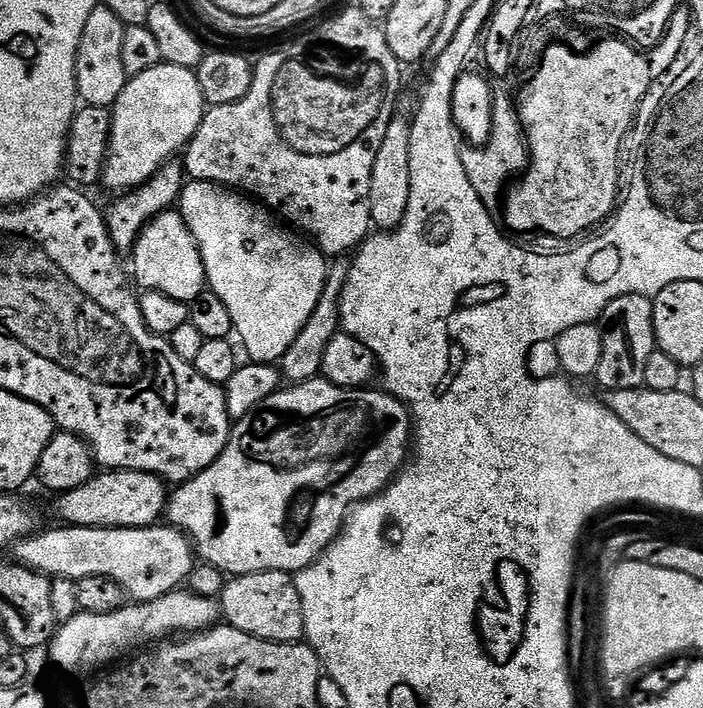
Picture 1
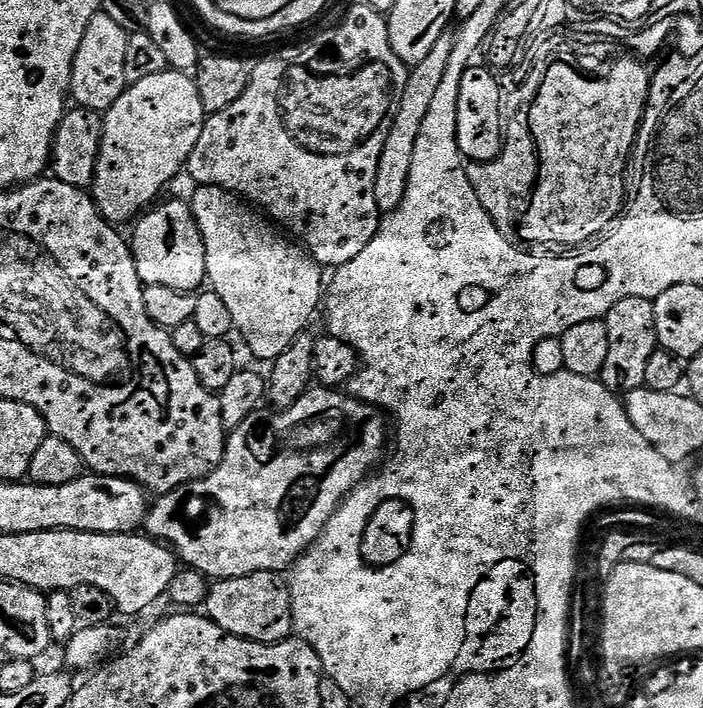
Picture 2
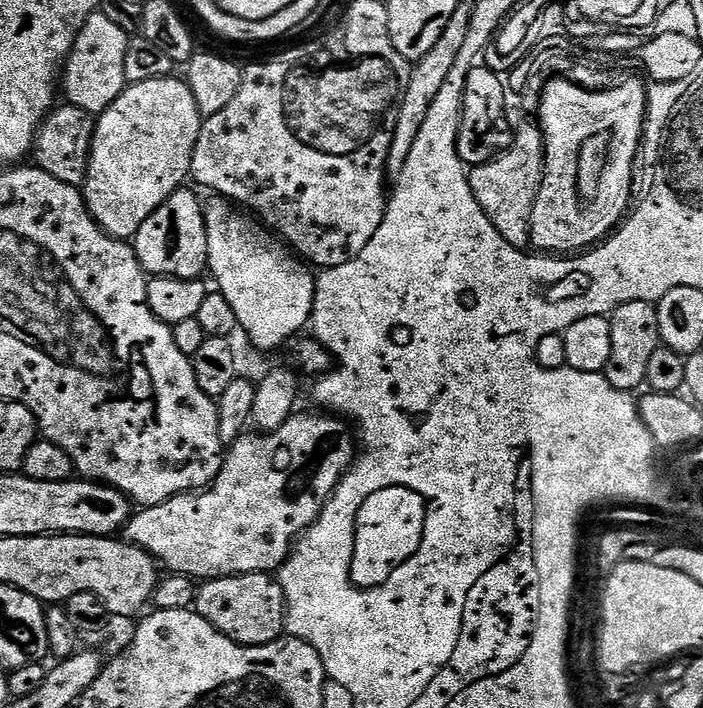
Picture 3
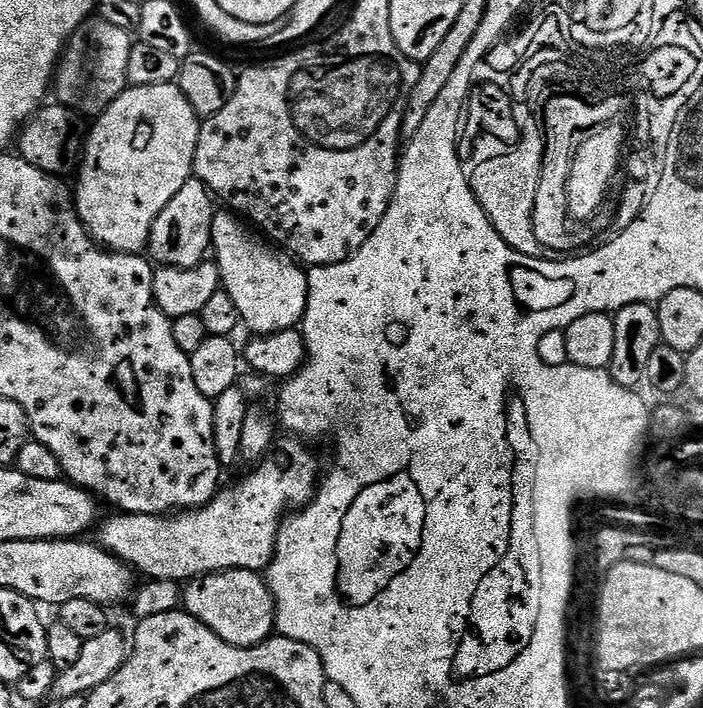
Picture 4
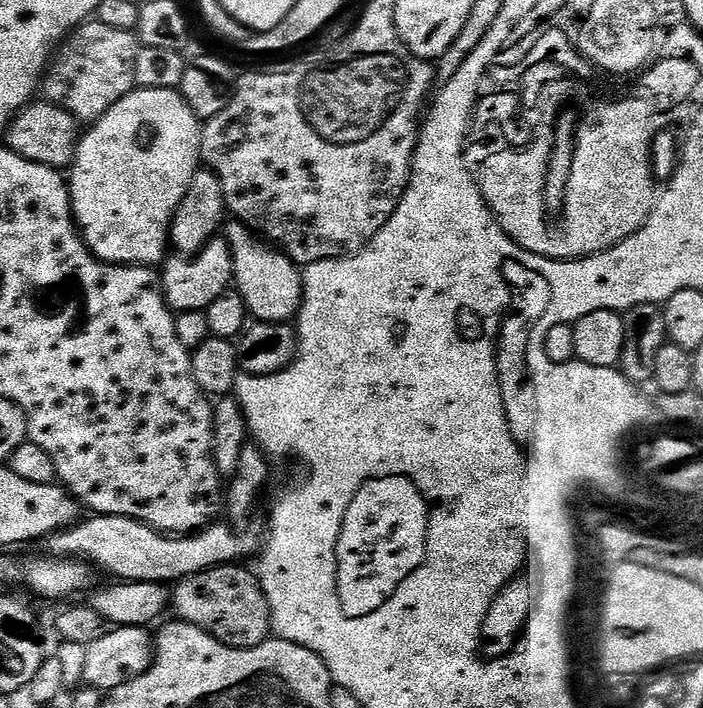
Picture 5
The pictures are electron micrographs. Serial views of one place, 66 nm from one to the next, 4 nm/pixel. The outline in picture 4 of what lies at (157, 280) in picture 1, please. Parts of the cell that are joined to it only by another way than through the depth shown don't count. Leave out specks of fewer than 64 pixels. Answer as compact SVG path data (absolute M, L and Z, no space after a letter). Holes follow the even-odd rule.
M188 180L174 198L170 198L166 210L158 214L148 239L147 251L152 252L151 259L157 265L166 268L193 268L205 263L212 246L212 219L217 209L212 208L214 197L201 180Z

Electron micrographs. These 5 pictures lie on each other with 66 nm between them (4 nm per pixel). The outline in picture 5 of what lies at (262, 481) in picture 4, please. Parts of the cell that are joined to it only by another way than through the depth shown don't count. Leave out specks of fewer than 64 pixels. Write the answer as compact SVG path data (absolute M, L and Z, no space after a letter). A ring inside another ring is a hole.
M95 514L87 517L89 520L81 519L75 526L61 530L51 537L51 551L57 556L70 556L83 558L87 563L97 569L105 568L109 577L117 581L141 580L142 582L158 582L167 585L168 580L179 582L185 576L193 576L199 572L205 572L208 568L219 568L221 564L231 564L243 561L243 556L248 556L257 551L258 544L248 536L235 532L227 523L213 522L207 528L201 528L198 532L191 534L165 534L156 531L149 524L143 524L129 516L98 516Z

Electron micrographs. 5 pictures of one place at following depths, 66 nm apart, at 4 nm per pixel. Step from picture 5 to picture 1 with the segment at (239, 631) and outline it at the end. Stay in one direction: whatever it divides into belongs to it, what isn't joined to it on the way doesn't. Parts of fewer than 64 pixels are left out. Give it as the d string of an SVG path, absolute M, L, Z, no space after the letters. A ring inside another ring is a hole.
M259 572L233 576L225 583L218 603L223 619L232 628L275 644L295 644L304 640L302 598L290 572Z

